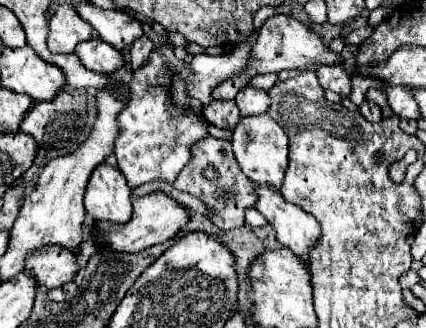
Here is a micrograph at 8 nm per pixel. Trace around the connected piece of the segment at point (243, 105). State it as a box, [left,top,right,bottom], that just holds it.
[236,87,270,115]

